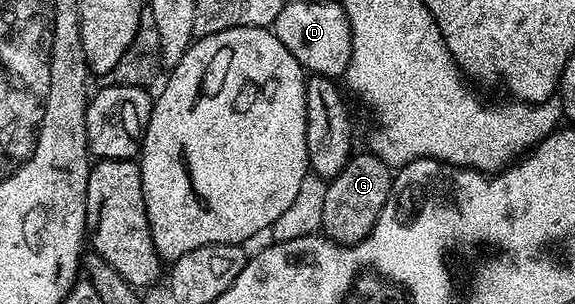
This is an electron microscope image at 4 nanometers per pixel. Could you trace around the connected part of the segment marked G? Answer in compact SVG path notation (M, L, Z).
M369 151L355 152L350 162L334 177L329 178L324 195L324 219L321 232L340 245L355 245L372 231L384 203L394 186L391 166Z

